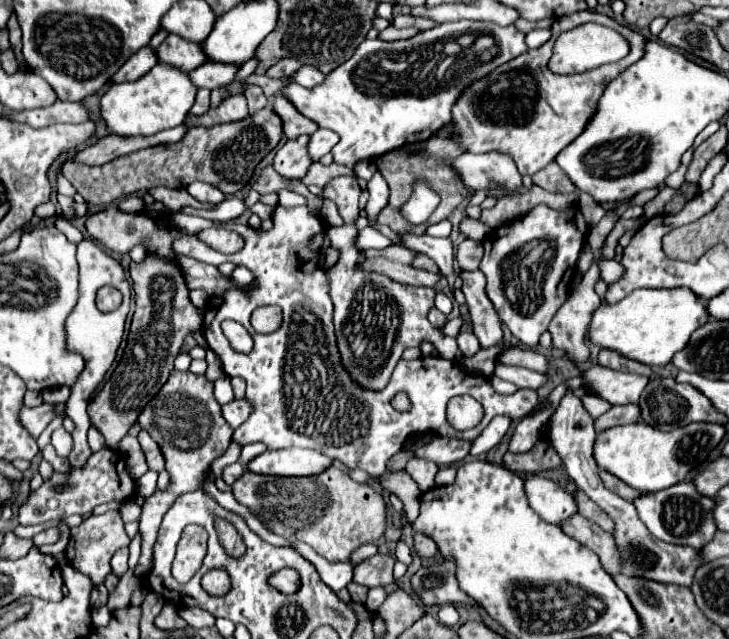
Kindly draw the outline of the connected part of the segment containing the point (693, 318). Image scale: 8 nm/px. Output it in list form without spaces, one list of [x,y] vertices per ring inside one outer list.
[[[688,287],[678,289],[636,289],[624,301],[600,305],[590,323],[590,339],[598,347],[616,349],[628,359],[636,359],[650,367],[662,367],[682,351],[690,335],[710,321],[706,303]]]

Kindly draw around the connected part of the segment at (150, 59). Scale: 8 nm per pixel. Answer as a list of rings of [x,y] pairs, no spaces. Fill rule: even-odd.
[[[146,45],[144,49],[138,49],[126,63],[120,71],[114,73],[112,81],[114,83],[120,83],[120,81],[136,81],[140,79],[142,75],[146,75],[154,65],[158,63],[158,57],[156,57],[156,51]]]

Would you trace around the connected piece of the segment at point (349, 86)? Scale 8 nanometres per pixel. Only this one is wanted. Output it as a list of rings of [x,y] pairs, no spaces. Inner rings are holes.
[[[462,19],[462,21],[436,25],[434,29],[420,31],[414,37],[402,39],[402,41],[366,39],[356,49],[356,53],[344,65],[328,73],[320,85],[306,89],[306,87],[290,83],[282,89],[282,93],[290,97],[290,101],[296,105],[296,109],[300,109],[300,113],[306,113],[306,117],[312,117],[312,121],[316,121],[320,127],[332,129],[340,135],[340,143],[336,145],[336,149],[332,149],[334,161],[338,165],[346,165],[354,169],[358,161],[378,159],[384,153],[398,149],[402,145],[428,141],[438,129],[442,129],[450,121],[454,103],[474,81],[484,79],[496,67],[508,63],[510,59],[526,51],[528,47],[524,43],[524,33],[518,31],[514,25],[502,27],[488,21]],[[444,37],[448,43],[440,41]],[[398,55],[402,55],[402,61],[396,59]]]

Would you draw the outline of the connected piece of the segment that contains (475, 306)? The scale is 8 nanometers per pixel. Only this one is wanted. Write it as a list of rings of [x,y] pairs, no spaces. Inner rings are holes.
[[[462,271],[460,273],[464,285],[462,291],[466,295],[466,303],[470,309],[470,319],[474,325],[474,335],[478,337],[482,349],[488,349],[502,341],[500,319],[486,295],[486,277],[482,271]]]

